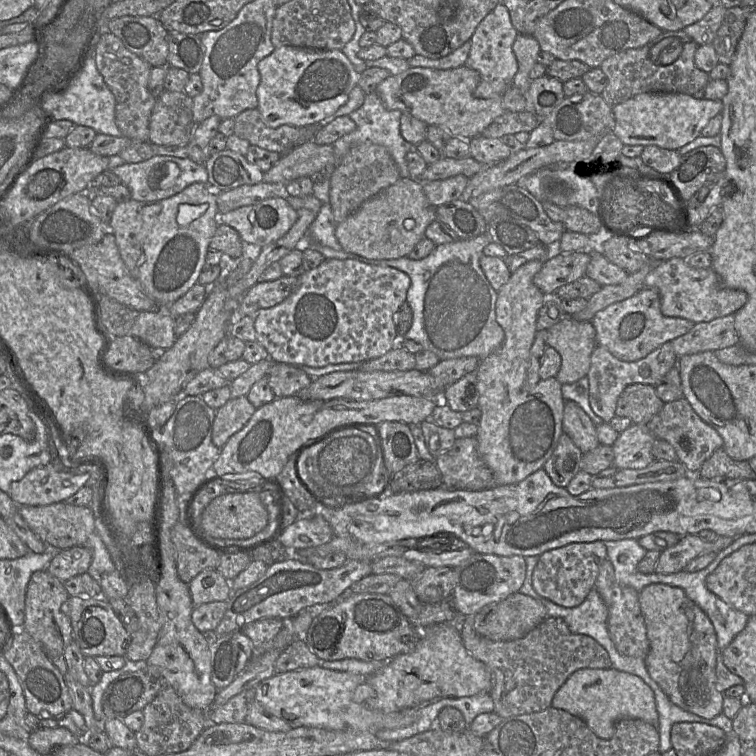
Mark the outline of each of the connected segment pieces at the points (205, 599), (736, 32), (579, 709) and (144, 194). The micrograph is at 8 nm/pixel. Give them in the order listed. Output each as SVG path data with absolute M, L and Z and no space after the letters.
M216 568L203 570L188 586L194 607L215 601L227 602L233 591L233 581L226 579Z
M735 7L725 10L725 16L712 42L719 62L730 66L746 22L755 8Z
M584 668L572 673L566 682L555 693L551 706L565 710L583 720L588 727L601 739L609 740L614 734L614 725L621 719L639 719L651 724L658 730L658 712L652 689L639 677L613 668Z
M155 155L143 162L124 163L110 171L118 176L121 184L130 190L132 199L142 203L152 203L169 198L197 182L207 184L209 192L216 196L222 192L208 183L205 165L196 163L190 158Z

